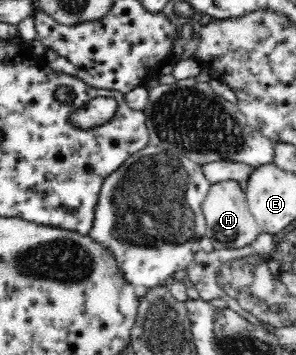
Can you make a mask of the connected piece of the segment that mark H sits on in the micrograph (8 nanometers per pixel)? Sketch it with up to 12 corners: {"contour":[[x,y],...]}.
{"contour":[[238,181],[202,203],[216,250],[246,248],[262,231]]}

